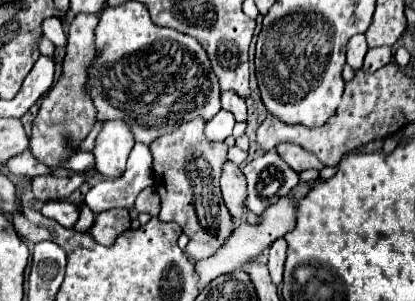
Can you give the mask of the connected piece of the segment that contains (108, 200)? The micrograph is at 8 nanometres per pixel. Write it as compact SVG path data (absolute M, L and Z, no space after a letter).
M134 144L126 172L116 180L102 180L94 184L86 194L86 204L92 212L104 212L110 208L134 206L140 190L152 184L152 152L148 144Z

